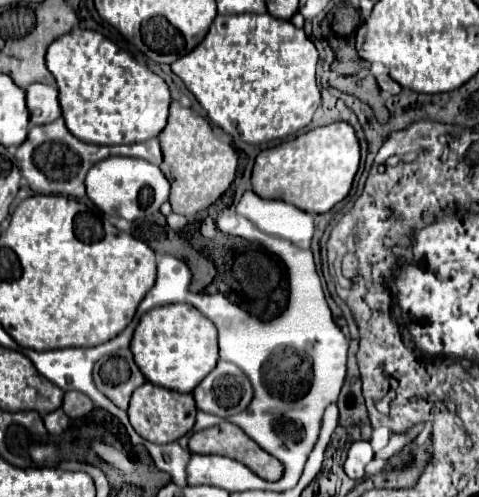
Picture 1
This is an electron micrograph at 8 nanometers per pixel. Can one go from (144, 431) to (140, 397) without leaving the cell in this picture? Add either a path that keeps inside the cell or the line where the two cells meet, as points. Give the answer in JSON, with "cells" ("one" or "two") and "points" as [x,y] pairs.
{"cells":"one","points":[[135,415]]}

